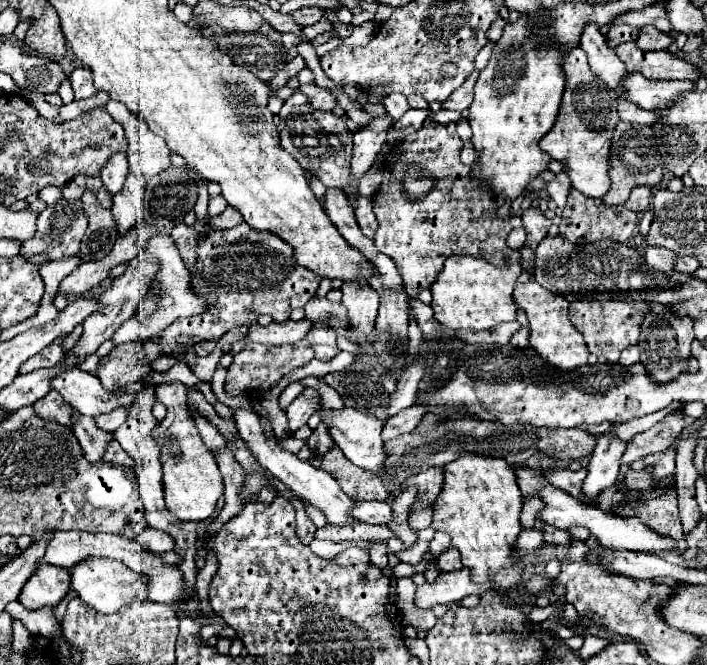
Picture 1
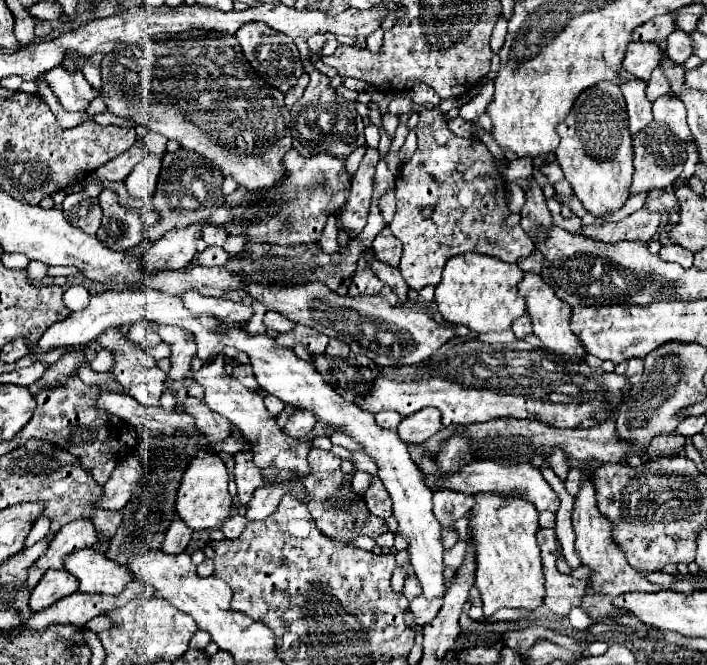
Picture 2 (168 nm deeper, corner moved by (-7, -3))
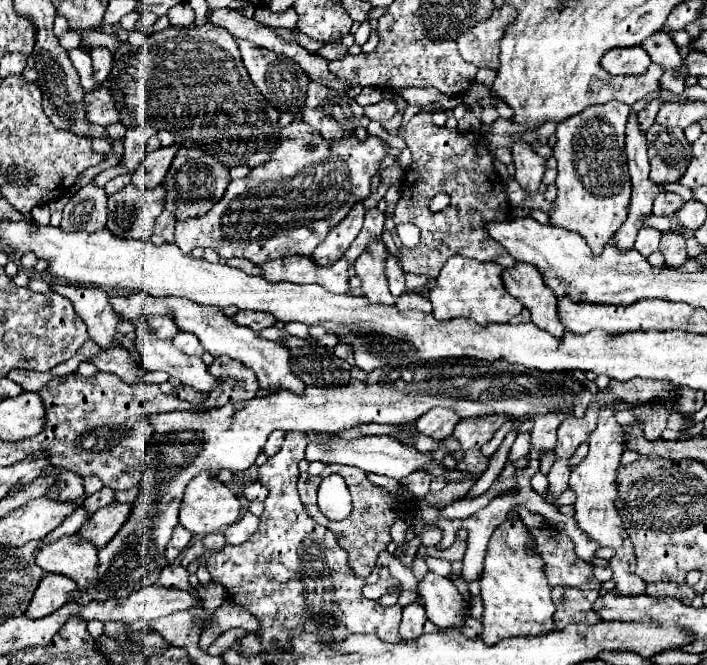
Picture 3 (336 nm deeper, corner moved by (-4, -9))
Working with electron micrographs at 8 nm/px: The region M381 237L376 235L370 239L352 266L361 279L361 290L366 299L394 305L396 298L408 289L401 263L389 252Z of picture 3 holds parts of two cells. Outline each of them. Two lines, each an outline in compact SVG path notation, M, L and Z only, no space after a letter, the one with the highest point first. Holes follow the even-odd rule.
M381 235L370 239L364 252L356 258L352 266L361 279L363 295L371 302L394 305L396 298L391 295L385 273L385 260L390 252Z
M390 253L385 260L385 273L391 295L395 298L398 298L408 290L403 272L401 263L399 263L398 259Z

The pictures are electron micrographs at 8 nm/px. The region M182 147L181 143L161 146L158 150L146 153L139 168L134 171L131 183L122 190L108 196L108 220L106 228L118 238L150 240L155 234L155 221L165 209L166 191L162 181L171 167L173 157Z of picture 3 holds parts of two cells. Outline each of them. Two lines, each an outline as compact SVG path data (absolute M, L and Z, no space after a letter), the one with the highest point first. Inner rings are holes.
M173 143L170 146L161 146L158 150L146 153L145 159L134 171L131 183L143 191L160 186L171 167L173 157L181 147L181 143Z
M130 183L108 196L106 228L118 238L150 240L155 234L155 221L165 209L164 185L151 190L139 190Z

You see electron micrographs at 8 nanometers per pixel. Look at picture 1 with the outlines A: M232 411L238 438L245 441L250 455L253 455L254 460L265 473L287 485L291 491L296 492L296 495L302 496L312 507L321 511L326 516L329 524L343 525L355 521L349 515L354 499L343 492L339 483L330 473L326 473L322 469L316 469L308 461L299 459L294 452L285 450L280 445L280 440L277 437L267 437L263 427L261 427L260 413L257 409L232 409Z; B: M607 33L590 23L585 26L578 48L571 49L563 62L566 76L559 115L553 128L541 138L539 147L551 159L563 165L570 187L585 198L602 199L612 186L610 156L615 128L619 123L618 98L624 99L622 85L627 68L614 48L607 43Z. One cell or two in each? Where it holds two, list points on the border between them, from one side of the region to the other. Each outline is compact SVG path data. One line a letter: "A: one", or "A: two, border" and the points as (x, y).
A: one
B: two, border (580, 45), (580, 48), (586, 55), (590, 70), (618, 97)

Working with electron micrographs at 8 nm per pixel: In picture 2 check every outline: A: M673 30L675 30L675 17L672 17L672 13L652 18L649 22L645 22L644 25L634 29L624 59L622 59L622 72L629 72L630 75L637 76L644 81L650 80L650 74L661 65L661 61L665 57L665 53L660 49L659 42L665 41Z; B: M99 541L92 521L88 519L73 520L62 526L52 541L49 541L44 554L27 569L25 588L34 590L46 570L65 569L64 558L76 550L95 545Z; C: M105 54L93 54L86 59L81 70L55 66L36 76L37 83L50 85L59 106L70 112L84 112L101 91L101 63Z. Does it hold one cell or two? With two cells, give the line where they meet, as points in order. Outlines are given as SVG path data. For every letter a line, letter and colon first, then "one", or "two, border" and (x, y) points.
A: two, border (630, 41), (653, 41), (658, 43)
B: one
C: two, border (81, 70), (80, 72), (83, 77), (99, 92)

